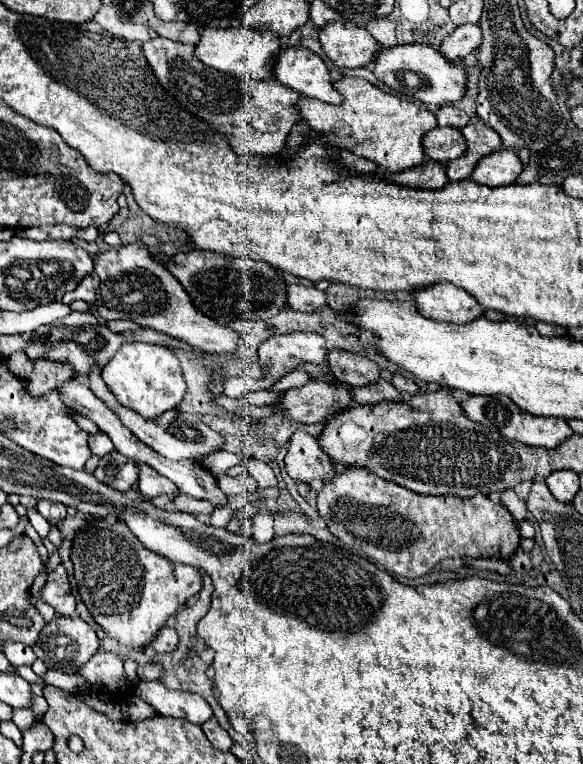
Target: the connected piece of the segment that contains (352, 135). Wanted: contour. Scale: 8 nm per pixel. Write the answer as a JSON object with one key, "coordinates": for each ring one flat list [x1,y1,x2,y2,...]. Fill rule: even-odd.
{"coordinates":[[344,76,334,82,334,88,344,98,338,106,300,96,300,122,304,122,312,132,322,134,334,146,346,148,362,158,370,158,382,172,400,172,404,168,418,166,424,160,422,136,436,128,436,116,430,110,420,110,418,102,400,100,364,78]]}

